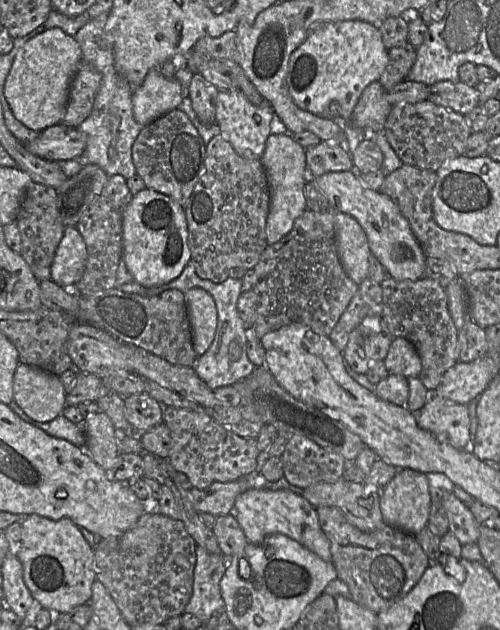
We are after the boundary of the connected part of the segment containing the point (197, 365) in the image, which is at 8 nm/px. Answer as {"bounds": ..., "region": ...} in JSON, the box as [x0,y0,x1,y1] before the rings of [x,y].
{"bounds":[161,264,256,389],"region":[[[188,264],[178,278],[161,285],[164,286],[164,291],[177,289],[184,294],[190,289],[201,288],[208,292],[215,301],[218,323],[214,340],[203,355],[197,356],[193,365],[193,369],[196,371],[199,378],[212,389],[239,382],[250,376],[256,369],[255,365],[247,356],[248,340],[237,309],[237,301],[243,292],[242,279],[243,278],[228,278],[222,283],[214,283],[209,280],[201,279],[196,274],[194,265]]]}

